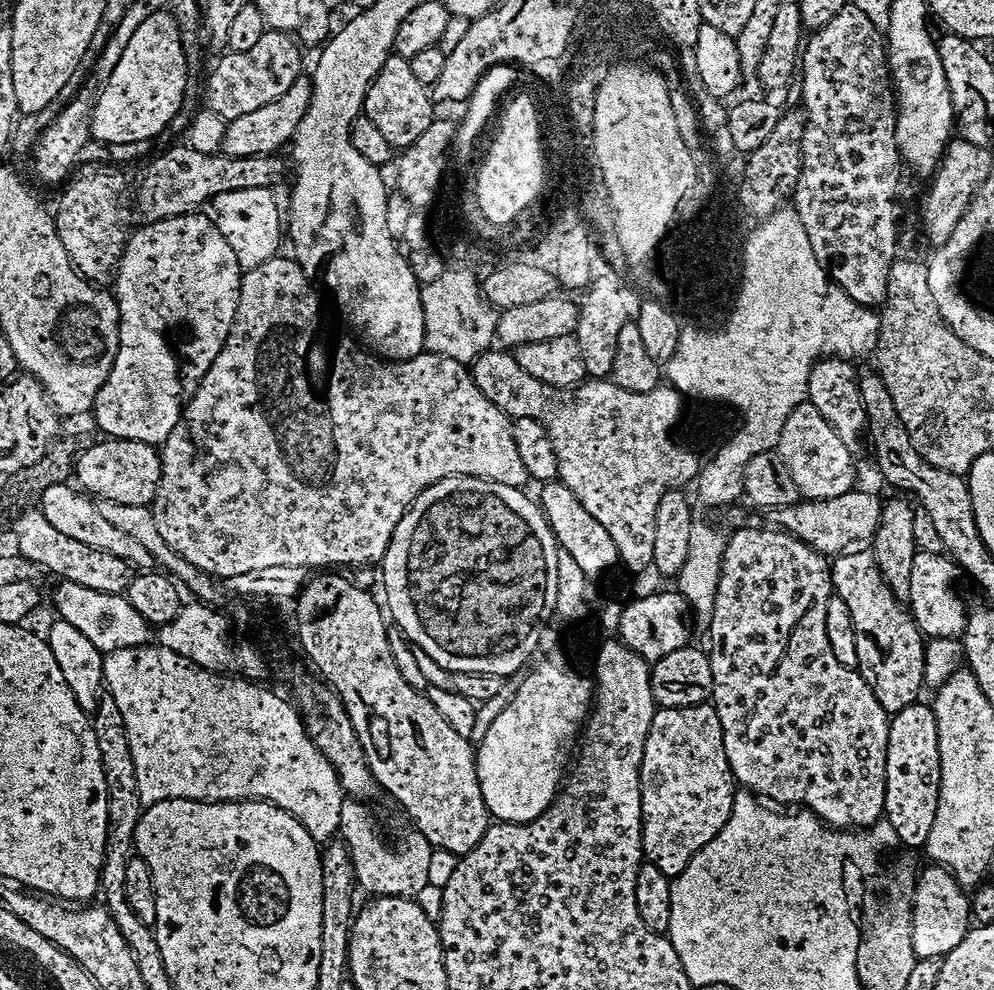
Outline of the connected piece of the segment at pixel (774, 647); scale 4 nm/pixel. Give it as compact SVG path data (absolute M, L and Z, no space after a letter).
M775 526L767 527L740 528L732 537L730 535L727 537L712 607L712 618L706 624L708 636L712 639L712 648L710 647L708 652L708 661L712 667L711 703L718 714L728 769L732 771L733 781L741 789L773 805L799 806L813 812L829 828L837 830L869 828L884 816L889 713L885 712L878 698L874 698L872 688L861 678L859 671L856 668L842 666L842 662L834 658L834 650L830 650L830 638L826 638L826 602L834 595L834 589L829 557L822 555L821 552L815 552L810 546L806 546L806 542L794 538L789 532Z

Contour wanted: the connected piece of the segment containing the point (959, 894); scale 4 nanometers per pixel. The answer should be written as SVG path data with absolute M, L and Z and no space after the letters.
M928 866L916 877L916 889L912 895L912 949L917 958L943 958L961 935L970 928L970 896L952 879L952 873L939 866Z

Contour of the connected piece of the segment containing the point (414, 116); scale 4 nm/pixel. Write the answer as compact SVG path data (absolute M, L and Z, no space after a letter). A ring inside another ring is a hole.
M399 54L385 59L384 69L376 75L374 100L376 96L376 119L374 125L397 149L415 145L416 141L429 132L434 123L432 100L423 80L414 74L411 63Z

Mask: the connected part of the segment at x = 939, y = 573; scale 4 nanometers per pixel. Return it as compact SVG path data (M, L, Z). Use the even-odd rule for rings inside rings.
M917 551L914 567L910 569L910 598L906 604L916 627L925 637L956 638L963 633L966 619L966 607L960 597L962 573L955 560L936 552Z

